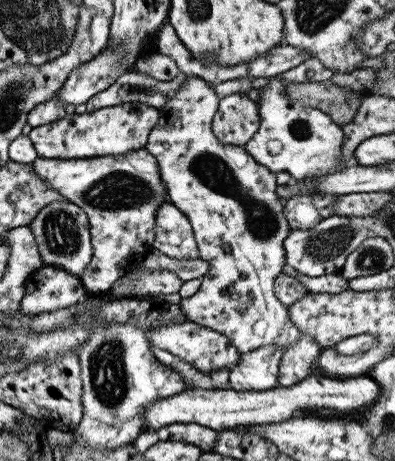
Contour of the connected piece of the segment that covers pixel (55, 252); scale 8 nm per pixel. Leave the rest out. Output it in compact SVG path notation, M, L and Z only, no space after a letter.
M54 201L43 206L29 227L34 233L45 265L64 269L78 278L82 276L82 271L92 256L92 245L88 217L76 203Z

